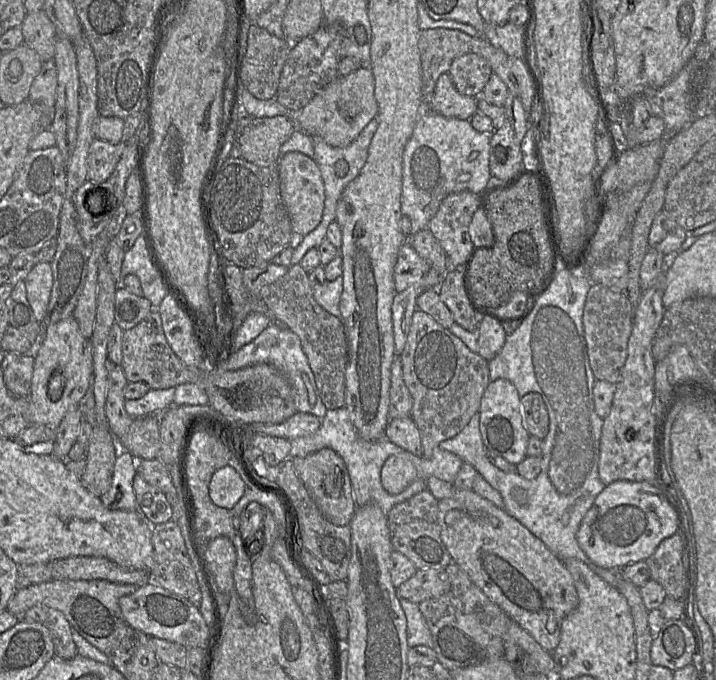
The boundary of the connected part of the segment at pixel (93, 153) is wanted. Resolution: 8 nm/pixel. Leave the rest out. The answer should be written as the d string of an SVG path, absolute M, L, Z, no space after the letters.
M94 138L88 150L87 180L94 183L106 181L112 174L125 146L125 142L113 145Z

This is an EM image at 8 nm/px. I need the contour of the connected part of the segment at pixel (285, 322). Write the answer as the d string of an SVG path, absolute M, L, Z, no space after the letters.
M300 263L290 265L285 275L260 291L273 320L293 331L300 339L314 374L320 398L327 410L345 406L345 371L348 363L348 345L342 319L323 309L313 297L308 273Z

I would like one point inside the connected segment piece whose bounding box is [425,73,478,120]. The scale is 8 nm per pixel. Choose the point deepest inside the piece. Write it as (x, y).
(447, 101)

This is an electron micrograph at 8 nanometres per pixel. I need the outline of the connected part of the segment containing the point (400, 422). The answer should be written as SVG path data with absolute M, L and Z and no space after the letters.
M411 417L389 420L384 437L416 456L423 456L420 433Z

